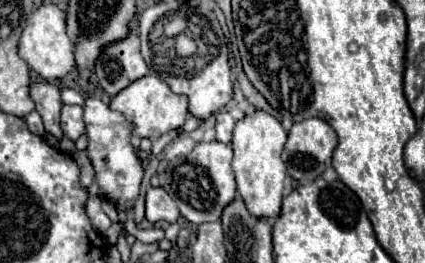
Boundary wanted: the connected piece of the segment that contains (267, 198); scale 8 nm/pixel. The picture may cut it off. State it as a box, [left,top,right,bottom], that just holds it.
[232,109,286,219]

